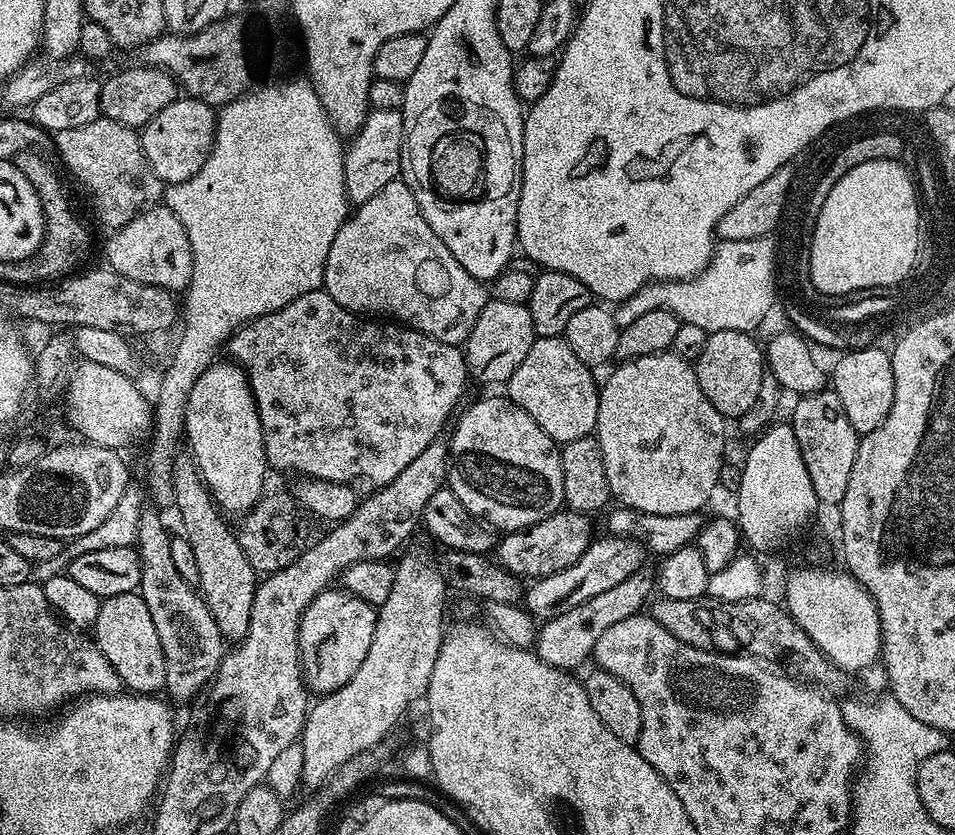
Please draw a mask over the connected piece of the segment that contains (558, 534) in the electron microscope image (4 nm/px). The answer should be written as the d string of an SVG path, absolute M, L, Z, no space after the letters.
M558 511L534 526L501 535L494 549L494 559L510 574L521 578L539 578L566 570L566 566L578 562L593 539L592 524L588 520L591 519L583 512Z

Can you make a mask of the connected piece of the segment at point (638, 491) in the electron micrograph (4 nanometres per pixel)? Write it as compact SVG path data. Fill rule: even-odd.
M659 352L653 356L643 356L637 360L625 360L615 365L617 368L608 376L608 381L599 385L600 401L598 402L598 422L594 438L600 443L602 462L606 466L606 482L611 499L617 505L633 508L646 514L690 514L700 512L703 504L712 496L716 483L720 480L720 463L724 460L724 424L726 418L702 394L702 386L698 386L696 369L689 361L683 360L675 352Z

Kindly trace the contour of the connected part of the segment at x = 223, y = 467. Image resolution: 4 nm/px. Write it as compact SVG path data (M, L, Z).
M214 362L204 373L202 378L194 382L194 390L189 394L186 402L184 433L186 448L193 460L204 484L212 493L217 508L221 513L249 512L254 505L259 504L265 495L264 472L268 468L268 459L262 438L262 422L258 418L258 406L254 402L252 387L243 368L235 362L220 364Z

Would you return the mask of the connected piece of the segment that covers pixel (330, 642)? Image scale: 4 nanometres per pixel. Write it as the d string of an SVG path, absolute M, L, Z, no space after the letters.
M340 586L325 588L322 594L318 594L314 598L314 602L310 602L310 606L306 606L298 626L298 646L300 647L302 675L307 687L313 693L333 692L346 686L346 682L350 682L350 678L354 678L358 666L362 666L366 653L370 651L370 642L374 642L376 613L377 609L373 604L350 594Z

